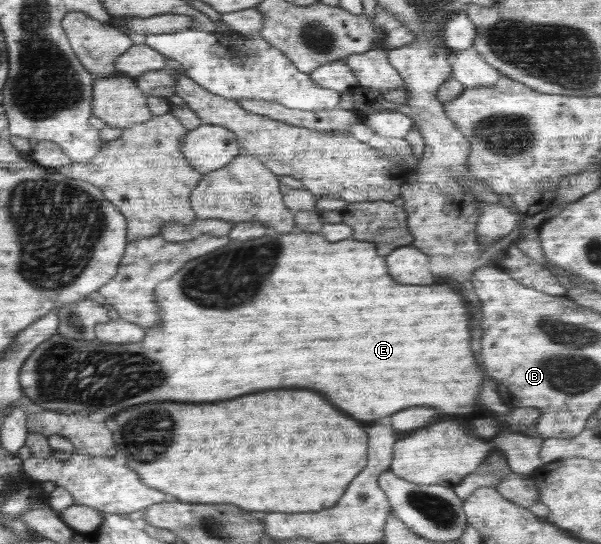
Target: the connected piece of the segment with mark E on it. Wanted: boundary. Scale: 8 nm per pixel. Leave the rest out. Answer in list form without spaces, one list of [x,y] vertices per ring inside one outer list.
[[[273,229],[254,240],[236,242],[230,240],[226,246],[214,252],[190,260],[174,276],[160,281],[155,288],[156,303],[160,305],[160,324],[146,328],[142,342],[138,344],[102,344],[98,340],[68,340],[58,334],[42,342],[30,358],[24,362],[19,372],[20,386],[25,402],[35,402],[44,411],[60,413],[106,412],[106,414],[88,414],[94,420],[108,420],[116,412],[122,412],[130,406],[152,402],[152,400],[180,400],[180,402],[216,402],[230,400],[242,394],[252,394],[270,388],[308,388],[312,392],[322,392],[326,398],[336,404],[340,410],[350,412],[358,420],[378,420],[382,416],[392,416],[394,412],[410,406],[430,406],[442,414],[468,414],[474,410],[480,396],[486,374],[470,350],[470,312],[462,296],[448,284],[436,286],[406,286],[394,282],[388,272],[384,258],[376,254],[376,245],[370,241],[357,241],[352,238],[340,242],[326,242],[319,233],[308,233],[295,229],[290,233],[276,233]]]

